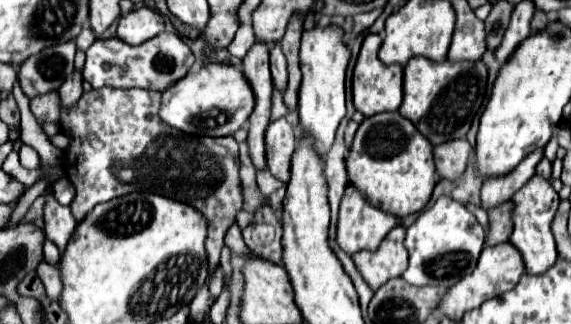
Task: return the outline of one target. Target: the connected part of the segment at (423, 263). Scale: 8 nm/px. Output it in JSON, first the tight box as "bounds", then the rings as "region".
{"bounds":[402,195,484,287],"region":[[[442,195],[408,227],[404,245],[410,253],[410,267],[402,277],[408,283],[452,287],[474,271],[480,251],[484,249],[484,229],[460,201]]]}

